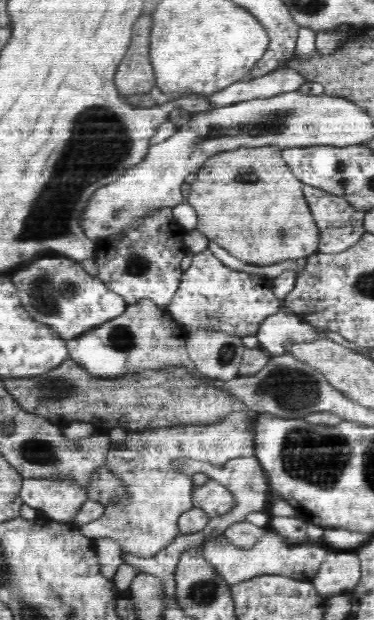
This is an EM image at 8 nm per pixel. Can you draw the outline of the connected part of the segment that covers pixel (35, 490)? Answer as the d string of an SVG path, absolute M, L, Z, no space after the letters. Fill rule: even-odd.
M67 476L25 478L22 483L20 496L24 504L40 510L43 515L50 517L52 521L72 524L75 521L75 514L79 511L81 505L88 500L83 488L75 483L75 480L71 480Z

